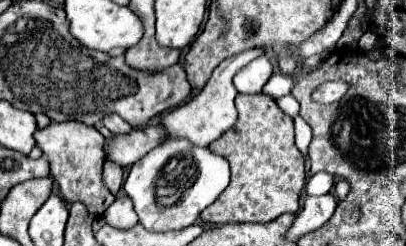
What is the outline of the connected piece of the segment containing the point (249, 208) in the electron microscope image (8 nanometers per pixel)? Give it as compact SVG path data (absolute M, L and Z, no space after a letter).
M238 93L235 106L239 121L235 129L213 141L209 149L223 155L231 163L231 183L221 197L209 205L201 219L207 223L267 223L281 213L297 213L301 191L305 187L305 157L295 147L293 119L285 115L277 103L264 93L246 95Z

